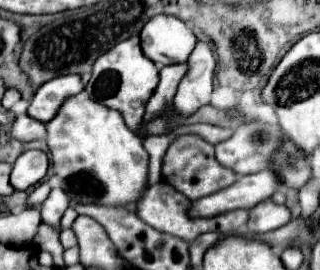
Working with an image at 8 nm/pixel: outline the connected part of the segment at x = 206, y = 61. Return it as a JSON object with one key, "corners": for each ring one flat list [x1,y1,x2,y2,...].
{"corners":[[197,43,193,53,187,59,189,71,179,83,173,109,181,115,191,115,199,107,209,103,213,91,213,75,215,75,215,57,211,55,209,43]]}

